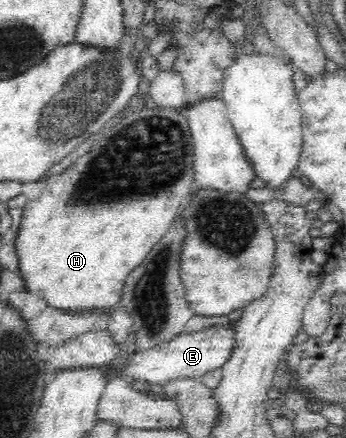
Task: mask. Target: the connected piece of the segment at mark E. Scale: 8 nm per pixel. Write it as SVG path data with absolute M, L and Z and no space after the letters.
M212 325L202 330L180 333L168 342L162 342L142 352L131 352L130 358L120 375L130 380L140 380L152 386L163 386L165 382L180 377L200 379L216 368L222 368L233 356L236 344L236 327L232 325Z

